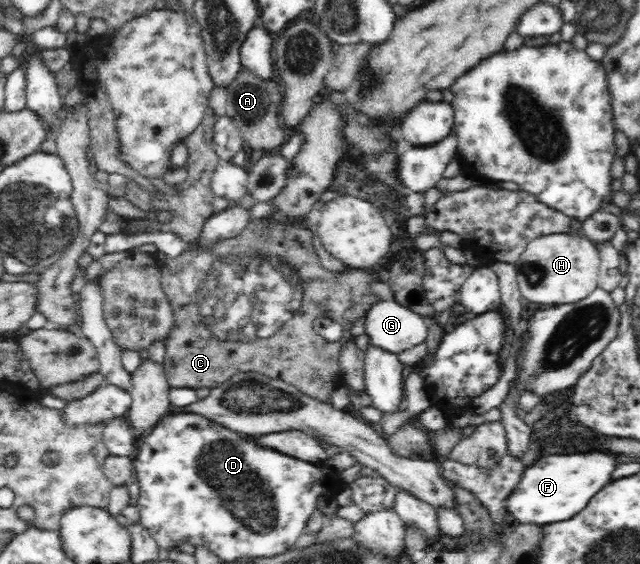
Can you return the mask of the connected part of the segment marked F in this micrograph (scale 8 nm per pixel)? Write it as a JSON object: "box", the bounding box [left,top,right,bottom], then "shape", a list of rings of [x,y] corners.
{"box":[502,452,616,526],"shape":[[[552,452],[542,455],[526,467],[514,489],[502,500],[503,511],[514,519],[515,524],[542,526],[566,521],[580,513],[590,497],[608,483],[614,467],[616,461],[604,453],[566,455]]]}

